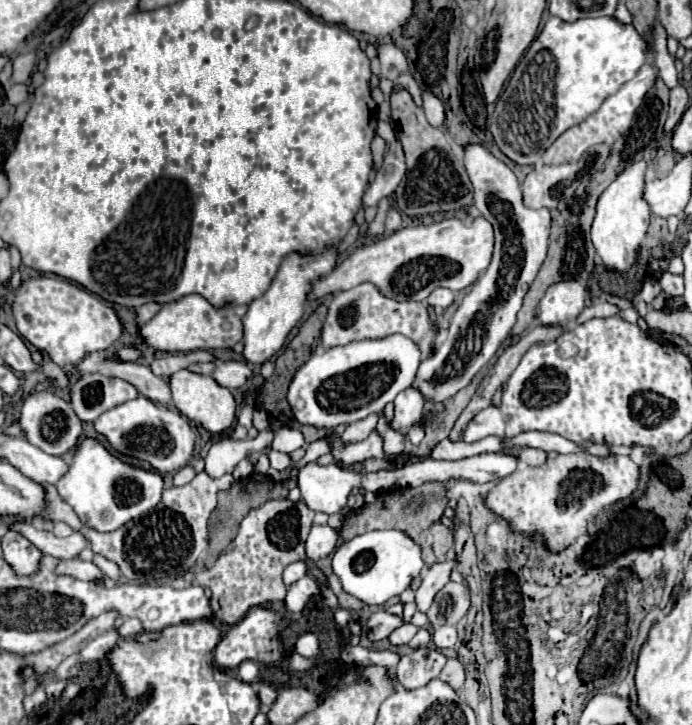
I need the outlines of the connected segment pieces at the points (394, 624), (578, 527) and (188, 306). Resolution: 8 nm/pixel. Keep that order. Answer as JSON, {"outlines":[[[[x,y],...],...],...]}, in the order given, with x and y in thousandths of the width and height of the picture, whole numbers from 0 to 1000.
{"outlines":[[[[546,840],[529,859],[529,865],[535,868],[535,881],[538,884],[549,884],[555,879],[561,879],[569,868],[575,868],[578,862],[584,862],[584,854],[581,848],[569,848],[569,846],[561,846],[555,840]]],[[[803,628],[780,644],[760,644],[725,661],[705,677],[702,694],[714,708],[728,713],[743,732],[780,741],[798,760],[809,760],[847,732],[850,716],[919,677],[922,655],[922,641],[902,628]]],[[[269,407],[257,415],[240,418],[223,440],[202,451],[202,462],[225,484],[283,484],[283,481],[335,481],[350,470],[350,434],[355,423],[327,418],[309,423],[292,407]]]]}

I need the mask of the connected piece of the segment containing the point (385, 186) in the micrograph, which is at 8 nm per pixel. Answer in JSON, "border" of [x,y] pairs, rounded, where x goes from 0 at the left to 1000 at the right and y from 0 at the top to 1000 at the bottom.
{"border":[[[546,166],[543,185],[558,189],[561,211],[555,214],[555,225],[546,233],[540,250],[529,258],[529,263],[523,269],[523,286],[538,286],[549,274],[564,272],[587,239],[581,200],[572,192],[566,171]]]}

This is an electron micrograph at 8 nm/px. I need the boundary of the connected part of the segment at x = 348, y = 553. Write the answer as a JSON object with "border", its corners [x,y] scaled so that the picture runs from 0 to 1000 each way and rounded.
{"border":[[[575,730],[523,735],[494,749],[480,768],[480,785],[491,796],[497,815],[512,821],[523,832],[540,837],[555,834],[564,823],[578,821],[584,812],[590,812],[595,799],[607,793],[610,782],[613,782],[613,771],[607,752],[598,749],[592,738]]]}

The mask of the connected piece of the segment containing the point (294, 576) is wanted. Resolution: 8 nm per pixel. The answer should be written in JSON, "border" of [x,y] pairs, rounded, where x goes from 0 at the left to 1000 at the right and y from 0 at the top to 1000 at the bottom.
{"border":[[[431,774],[431,777],[419,777],[413,785],[410,785],[410,804],[413,810],[422,807],[425,801],[431,801],[434,796],[445,793],[445,779],[439,774]]]}

